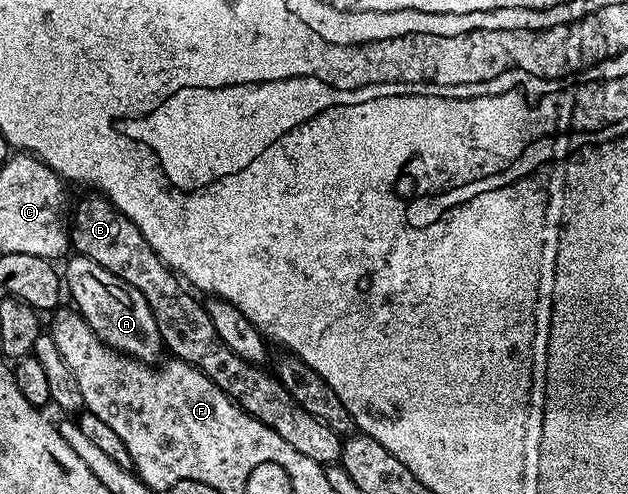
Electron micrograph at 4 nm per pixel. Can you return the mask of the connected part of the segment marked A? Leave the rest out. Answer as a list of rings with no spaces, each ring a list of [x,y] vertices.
[[[71,255],[66,258],[67,273],[65,269],[65,289],[71,292],[74,308],[79,310],[80,315],[89,323],[89,327],[97,334],[102,341],[111,349],[117,349],[121,353],[126,353],[129,357],[134,357],[136,361],[151,363],[158,355],[159,349],[164,348],[163,340],[157,327],[157,319],[141,291],[137,287],[129,287],[113,271],[105,271],[101,263],[93,263],[93,259]]]

